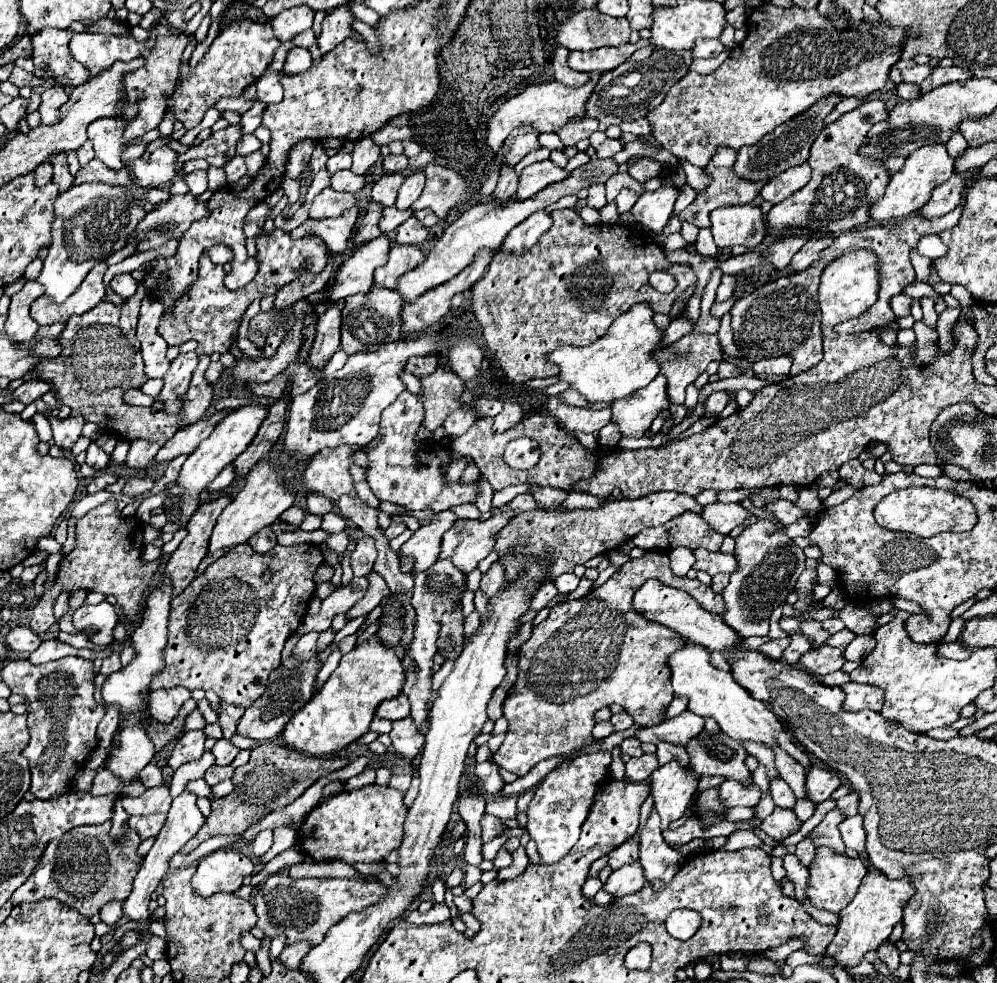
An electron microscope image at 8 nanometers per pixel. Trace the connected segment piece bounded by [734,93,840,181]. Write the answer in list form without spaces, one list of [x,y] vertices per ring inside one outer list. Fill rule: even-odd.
[[[836,93],[826,95],[820,101],[816,101],[810,109],[798,113],[790,121],[786,121],[786,123],[778,125],[774,131],[766,133],[764,139],[760,139],[758,143],[738,149],[738,157],[736,157],[736,163],[734,163],[734,173],[738,177],[746,179],[746,181],[768,181],[774,175],[778,175],[778,173],[782,173],[782,171],[786,171],[794,165],[804,163],[808,159],[808,151],[810,151],[814,139],[818,137],[818,133],[824,127],[824,119],[838,105],[838,101],[840,101],[840,97]]]

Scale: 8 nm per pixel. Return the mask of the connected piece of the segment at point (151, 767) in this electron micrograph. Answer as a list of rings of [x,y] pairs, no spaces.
[[[151,762],[139,773],[138,779],[150,789],[163,783],[162,770]]]

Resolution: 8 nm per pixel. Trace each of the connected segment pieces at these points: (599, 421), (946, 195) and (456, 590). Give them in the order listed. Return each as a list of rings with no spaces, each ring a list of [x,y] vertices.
[[[568,407],[566,417],[560,421],[560,427],[568,433],[584,431],[584,433],[596,433],[604,425],[610,423],[610,409],[584,409],[584,407]]]
[[[970,171],[970,173],[964,173],[964,175],[954,173],[948,181],[944,181],[942,185],[938,185],[932,191],[930,201],[918,211],[918,215],[926,217],[926,219],[934,219],[934,217],[942,217],[948,211],[952,211],[962,201],[962,191],[964,191],[966,177],[970,177],[974,173],[976,171]]]
[[[440,559],[432,565],[432,569],[414,573],[414,589],[412,589],[412,607],[416,611],[414,619],[414,639],[408,647],[408,653],[402,659],[402,667],[406,673],[406,681],[402,687],[402,693],[410,699],[412,711],[410,717],[414,719],[416,727],[422,727],[428,717],[428,707],[430,707],[430,697],[432,697],[432,679],[434,679],[434,655],[438,653],[436,641],[440,633],[440,619],[444,613],[460,609],[460,601],[466,591],[466,579],[464,573],[460,573],[452,561]]]

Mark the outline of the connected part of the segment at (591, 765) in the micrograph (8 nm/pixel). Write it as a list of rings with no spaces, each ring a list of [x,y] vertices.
[[[592,753],[580,755],[572,761],[564,761],[546,779],[538,785],[534,799],[526,811],[528,823],[526,829],[530,837],[536,841],[542,865],[554,865],[564,859],[570,849],[576,845],[581,833],[582,823],[588,817],[588,803],[592,803],[594,791],[606,781],[610,773],[610,753]]]

